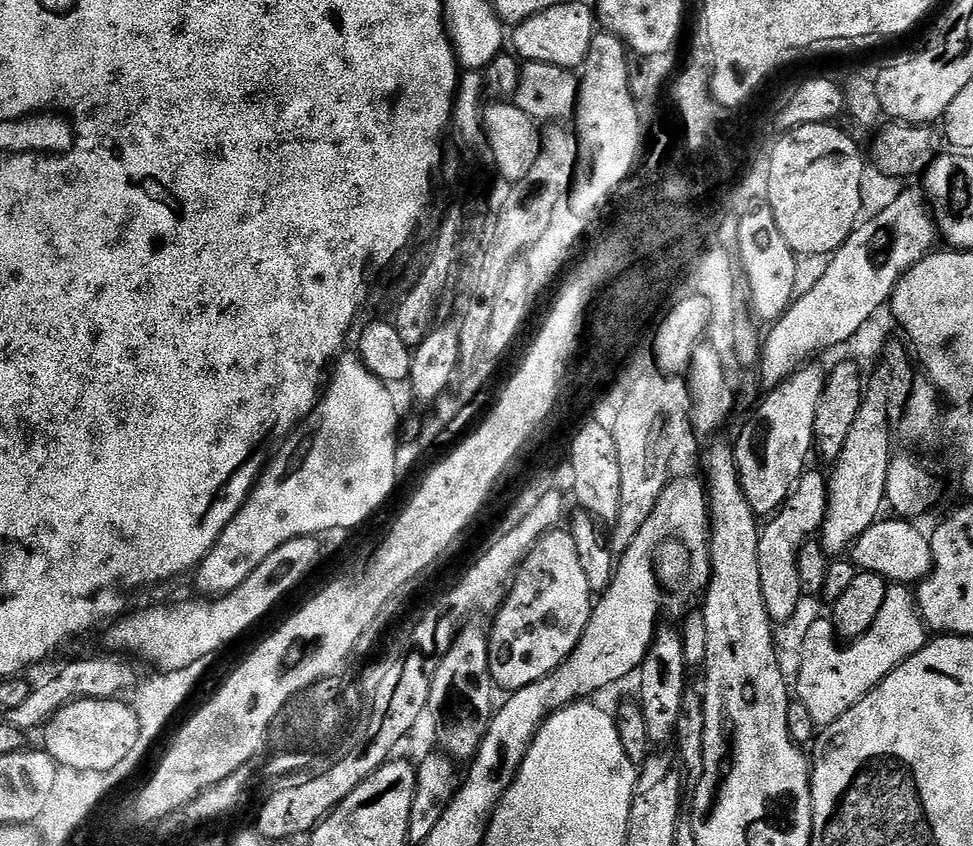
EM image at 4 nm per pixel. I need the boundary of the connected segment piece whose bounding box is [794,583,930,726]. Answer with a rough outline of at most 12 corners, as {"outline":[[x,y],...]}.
{"outline":[[889,583],[862,638],[806,633],[795,695],[830,725],[930,632],[913,589]]}

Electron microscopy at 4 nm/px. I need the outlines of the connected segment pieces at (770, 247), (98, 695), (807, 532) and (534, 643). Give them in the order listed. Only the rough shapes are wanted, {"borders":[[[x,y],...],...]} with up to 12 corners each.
{"borders":[[[769,208],[741,215],[736,252],[753,315],[778,320],[798,257]],[[111,655],[72,660],[31,689],[3,723],[43,729],[79,700],[135,689],[136,672]],[[805,471],[760,530],[758,574],[780,626],[805,595],[802,546],[828,509],[825,473]],[[571,531],[541,536],[490,624],[493,685],[550,675],[594,593]]]}

